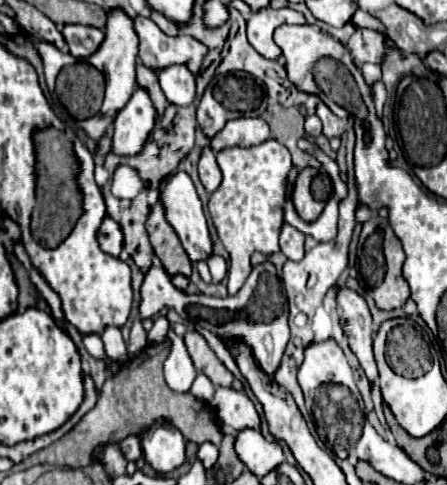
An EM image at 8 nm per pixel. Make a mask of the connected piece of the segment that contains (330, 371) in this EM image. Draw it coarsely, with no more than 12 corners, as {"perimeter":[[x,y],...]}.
{"perimeter":[[334,341],[312,343],[298,369],[305,405],[318,389],[344,385],[352,395],[354,373]]}

